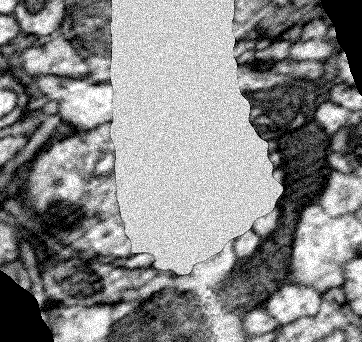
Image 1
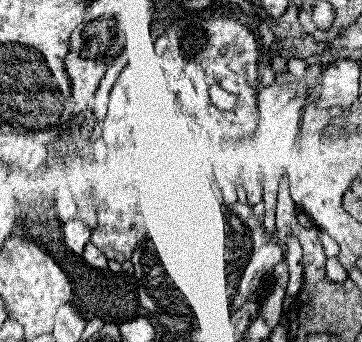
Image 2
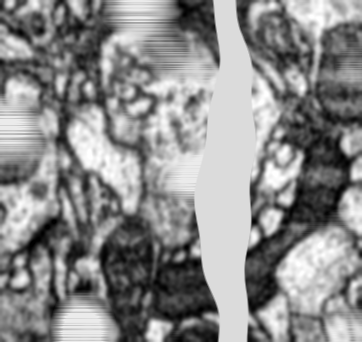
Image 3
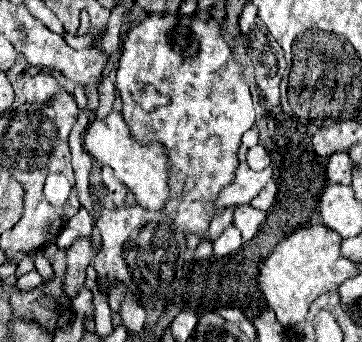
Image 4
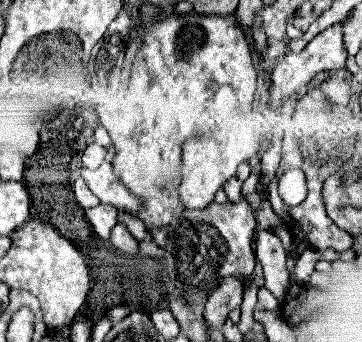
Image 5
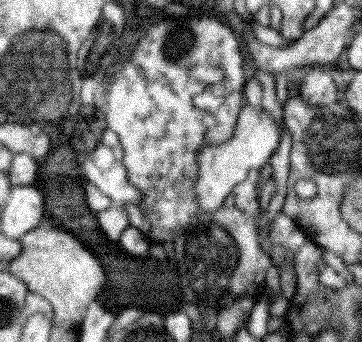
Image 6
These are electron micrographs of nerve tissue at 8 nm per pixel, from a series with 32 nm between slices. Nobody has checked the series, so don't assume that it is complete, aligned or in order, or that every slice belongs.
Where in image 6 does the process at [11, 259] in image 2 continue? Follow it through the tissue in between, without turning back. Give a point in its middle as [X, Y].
[56, 266]

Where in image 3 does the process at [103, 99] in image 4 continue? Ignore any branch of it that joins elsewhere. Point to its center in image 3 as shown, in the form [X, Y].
[90, 91]

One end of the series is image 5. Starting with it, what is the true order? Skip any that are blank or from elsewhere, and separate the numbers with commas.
5, 4, 6, 3, 2, 1

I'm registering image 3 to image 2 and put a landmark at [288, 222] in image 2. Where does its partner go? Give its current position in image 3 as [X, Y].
[64, 235]

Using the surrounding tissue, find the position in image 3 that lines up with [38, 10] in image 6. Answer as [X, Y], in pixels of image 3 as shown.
[352, 5]

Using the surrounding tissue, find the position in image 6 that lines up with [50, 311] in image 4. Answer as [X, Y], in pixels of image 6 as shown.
[311, 311]

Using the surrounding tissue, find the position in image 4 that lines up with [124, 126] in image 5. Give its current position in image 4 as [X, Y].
[226, 130]

